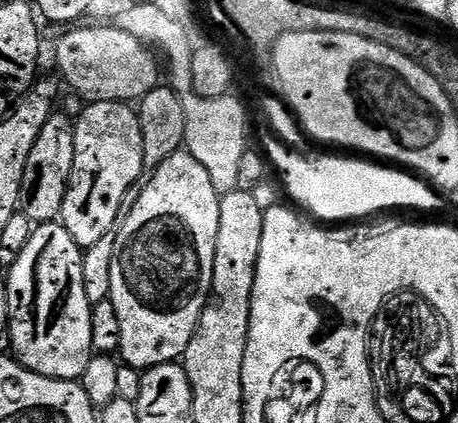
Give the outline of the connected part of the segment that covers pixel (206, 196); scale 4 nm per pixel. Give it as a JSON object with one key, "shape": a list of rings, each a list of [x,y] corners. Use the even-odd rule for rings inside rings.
{"shape":[[[188,152],[173,154],[157,171],[153,174],[153,179],[149,183],[144,183],[145,191],[137,198],[137,203],[133,207],[128,207],[119,230],[125,233],[125,254],[123,253],[123,270],[127,275],[127,282],[133,285],[133,290],[145,301],[146,310],[142,312],[141,319],[137,322],[137,331],[133,334],[133,339],[126,341],[120,347],[119,354],[122,354],[138,372],[144,372],[154,366],[162,366],[168,362],[177,362],[180,354],[192,347],[193,336],[197,333],[197,326],[201,322],[201,314],[205,311],[205,305],[209,303],[209,295],[213,293],[213,273],[215,272],[215,260],[217,259],[217,237],[221,231],[221,200],[222,195],[218,194],[215,184],[211,184],[211,176],[207,176],[207,168],[195,160]]]}

